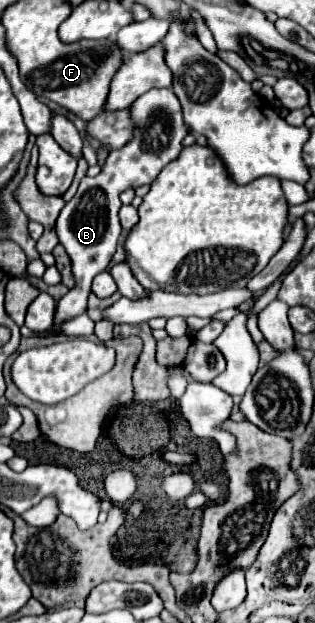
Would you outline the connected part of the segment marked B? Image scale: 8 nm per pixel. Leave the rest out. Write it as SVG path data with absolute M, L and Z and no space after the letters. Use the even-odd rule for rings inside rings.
M152 89L142 97L138 97L136 103L132 105L132 119L136 121L134 139L122 149L110 151L100 175L84 177L80 181L76 195L72 197L70 203L64 205L56 221L56 233L72 259L72 273L76 279L76 287L58 301L56 323L86 313L86 301L92 279L108 267L112 255L116 253L118 239L122 235L120 217L118 217L118 211L122 207L120 193L128 187L152 183L158 177L158 173L170 161L174 161L182 151L180 141L186 137L188 129L182 119L180 101L170 89Z

